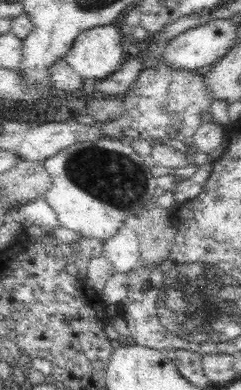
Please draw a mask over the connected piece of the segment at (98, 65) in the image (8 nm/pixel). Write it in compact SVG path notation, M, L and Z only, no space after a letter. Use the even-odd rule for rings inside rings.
M99 25L79 33L65 61L86 82L108 78L122 68L122 33L118 26Z

